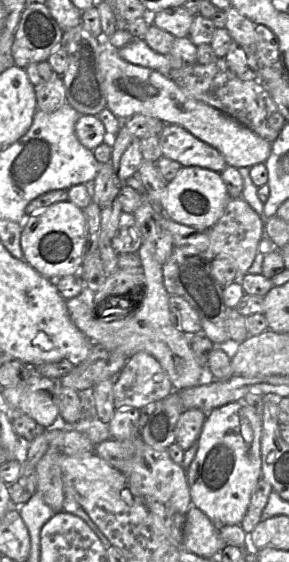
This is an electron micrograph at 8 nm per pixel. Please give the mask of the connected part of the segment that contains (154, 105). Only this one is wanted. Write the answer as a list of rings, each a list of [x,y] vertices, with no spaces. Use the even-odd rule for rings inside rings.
[[[104,43],[99,56],[108,109],[118,118],[128,119],[135,114],[157,118],[165,124],[177,124],[195,137],[216,148],[227,165],[236,168],[265,163],[272,143],[261,138],[231,116],[184,93],[169,77],[150,68],[138,66],[122,59],[118,49]]]

